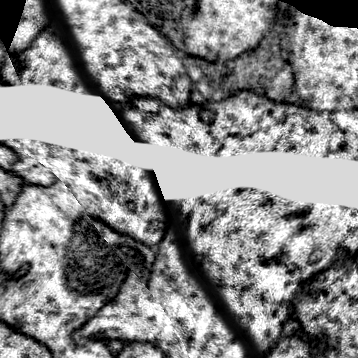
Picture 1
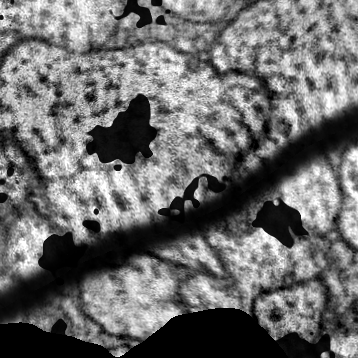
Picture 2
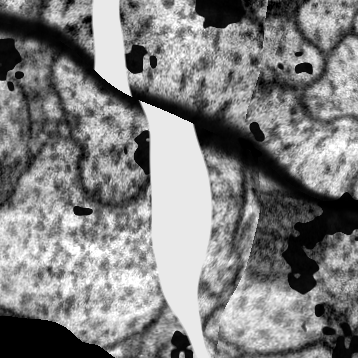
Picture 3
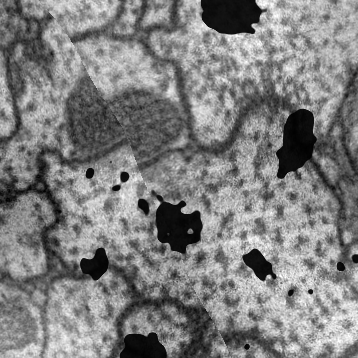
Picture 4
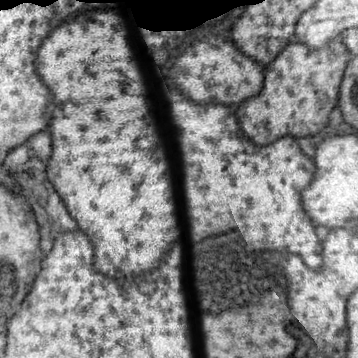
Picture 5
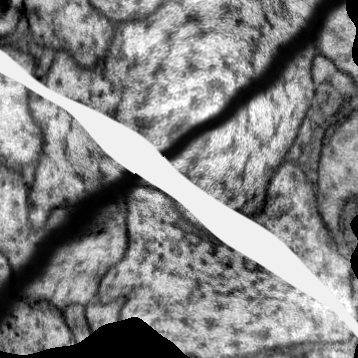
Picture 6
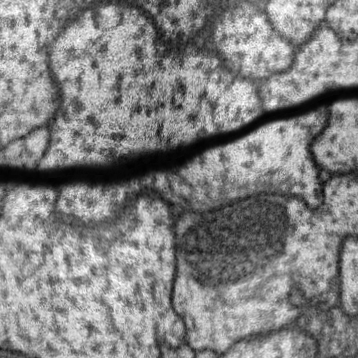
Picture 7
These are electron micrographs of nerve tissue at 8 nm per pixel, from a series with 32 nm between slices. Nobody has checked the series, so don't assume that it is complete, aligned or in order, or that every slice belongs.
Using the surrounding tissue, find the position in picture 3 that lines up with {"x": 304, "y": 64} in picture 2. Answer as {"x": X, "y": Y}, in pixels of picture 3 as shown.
{"x": 70, "y": 244}

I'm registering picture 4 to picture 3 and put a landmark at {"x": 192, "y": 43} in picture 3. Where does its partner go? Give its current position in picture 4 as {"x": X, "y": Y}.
{"x": 245, "y": 291}

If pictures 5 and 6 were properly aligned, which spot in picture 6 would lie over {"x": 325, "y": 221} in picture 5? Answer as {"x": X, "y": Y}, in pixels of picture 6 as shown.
{"x": 23, "y": 159}

